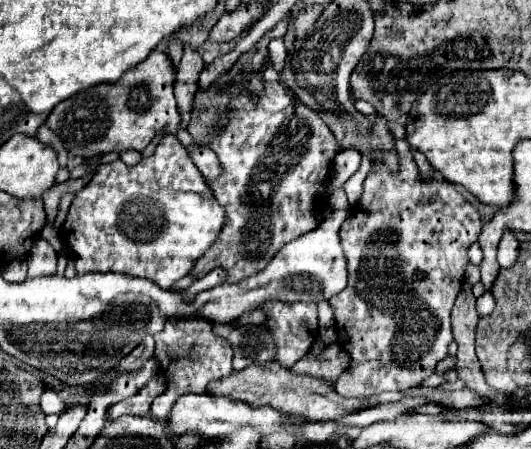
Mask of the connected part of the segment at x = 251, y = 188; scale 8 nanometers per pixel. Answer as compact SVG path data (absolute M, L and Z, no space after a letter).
M278 81L264 83L264 91L256 97L248 91L236 95L228 107L226 127L208 141L208 147L216 153L222 165L222 173L208 185L216 201L228 213L228 221L224 223L216 243L198 259L196 267L192 267L190 275L200 279L212 269L222 267L226 271L226 281L238 283L240 279L262 271L276 255L276 251L282 249L282 245L318 227L316 211L320 211L324 203L324 183L330 177L334 157L342 147L334 139L328 125L320 119L320 115L302 101L290 97Z

